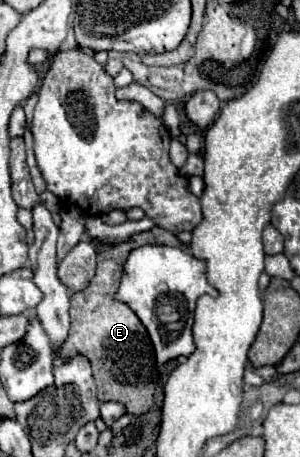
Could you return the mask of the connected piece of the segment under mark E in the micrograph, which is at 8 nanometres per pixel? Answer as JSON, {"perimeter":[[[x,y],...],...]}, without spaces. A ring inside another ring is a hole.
{"perimeter":[[[159,226],[141,234],[133,234],[127,242],[121,244],[103,244],[95,240],[97,272],[83,292],[71,296],[71,330],[61,346],[61,356],[57,356],[55,352],[55,366],[61,366],[61,362],[67,362],[77,354],[89,358],[99,402],[119,402],[125,406],[127,414],[133,416],[141,416],[153,406],[153,394],[157,388],[157,364],[145,326],[139,322],[139,318],[127,304],[115,300],[115,292],[119,288],[119,278],[123,274],[123,264],[129,252],[145,244],[167,244],[187,248],[177,240],[175,234],[161,230]]]}

